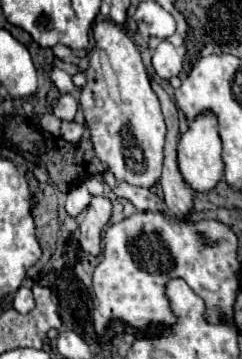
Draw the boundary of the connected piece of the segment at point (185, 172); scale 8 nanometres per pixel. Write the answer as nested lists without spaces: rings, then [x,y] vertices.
[[[202,113],[196,119],[188,123],[188,131],[182,135],[178,143],[178,169],[186,181],[186,185],[198,193],[212,191],[224,173],[224,161],[222,161],[222,143],[218,135],[218,123],[212,113]]]

